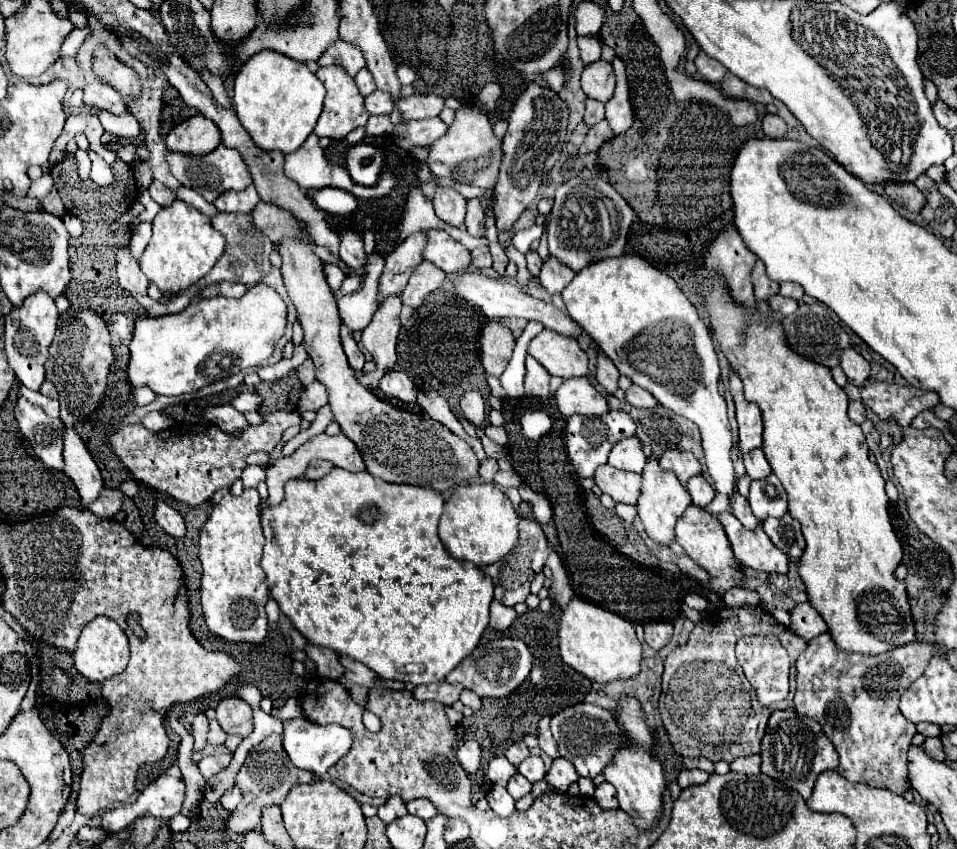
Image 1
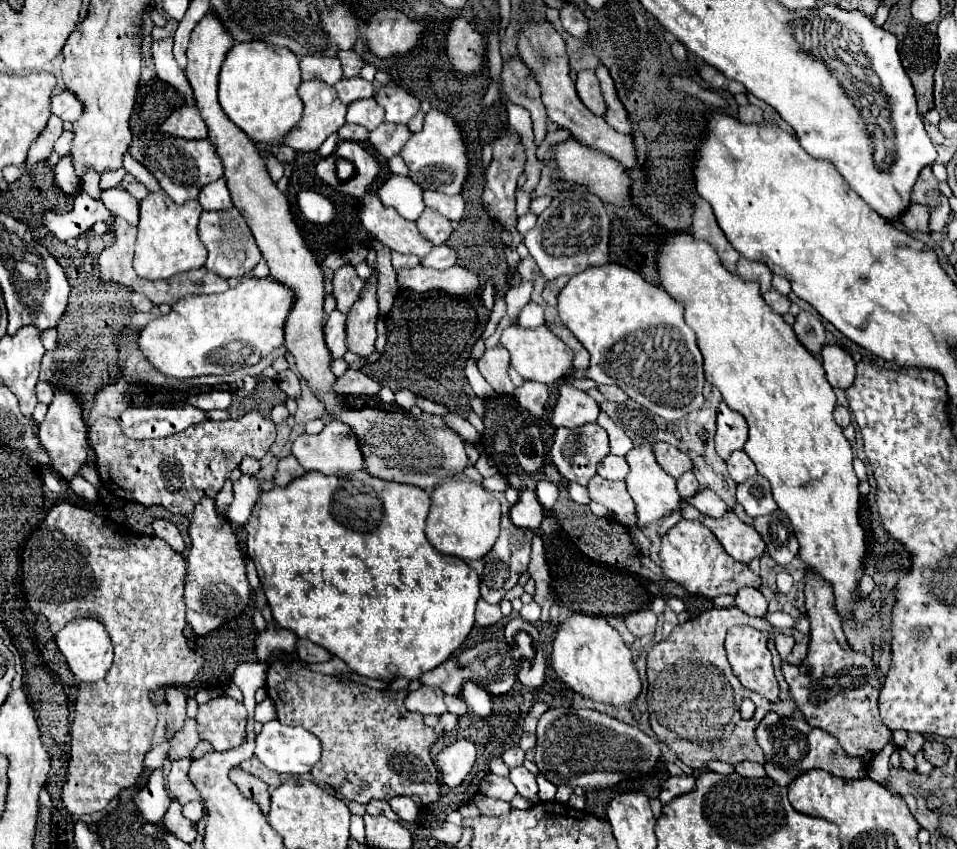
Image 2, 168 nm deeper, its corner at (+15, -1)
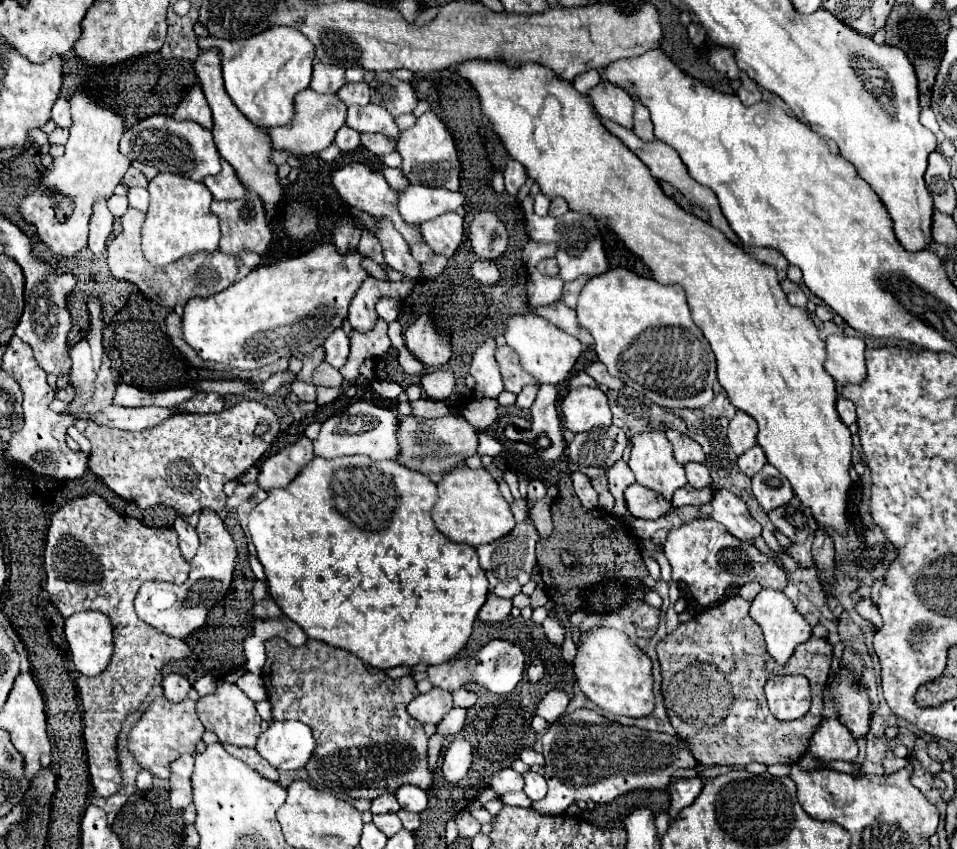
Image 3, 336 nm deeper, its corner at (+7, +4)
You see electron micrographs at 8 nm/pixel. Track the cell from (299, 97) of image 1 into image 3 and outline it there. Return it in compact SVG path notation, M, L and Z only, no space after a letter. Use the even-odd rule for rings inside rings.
M270 28L244 40L198 38L200 48L220 48L226 92L236 108L256 126L274 128L294 118L296 92L308 88L312 76L312 42L294 28Z

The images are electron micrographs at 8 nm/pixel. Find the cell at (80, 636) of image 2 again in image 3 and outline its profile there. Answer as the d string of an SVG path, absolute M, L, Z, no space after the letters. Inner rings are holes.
M96 610L72 614L64 622L72 662L84 676L98 676L114 654L114 634L108 616Z

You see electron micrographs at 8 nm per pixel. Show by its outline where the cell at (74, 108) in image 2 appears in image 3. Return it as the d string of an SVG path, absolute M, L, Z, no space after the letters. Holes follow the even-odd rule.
M58 98L56 104L52 106L52 120L58 124L58 126L66 126L70 128L72 126L72 114L70 114L70 104L66 98Z

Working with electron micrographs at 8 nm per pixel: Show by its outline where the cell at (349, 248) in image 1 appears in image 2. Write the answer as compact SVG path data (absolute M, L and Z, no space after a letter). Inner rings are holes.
M344 265L336 271L334 279L334 297L336 297L336 309L342 313L348 313L352 305L360 299L366 283L356 275L352 265Z

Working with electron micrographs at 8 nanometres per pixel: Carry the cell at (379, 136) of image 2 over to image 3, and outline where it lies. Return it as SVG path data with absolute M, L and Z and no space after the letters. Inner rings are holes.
M362 134L362 144L376 156L384 156L384 154L390 154L396 150L396 138L388 138L384 134Z

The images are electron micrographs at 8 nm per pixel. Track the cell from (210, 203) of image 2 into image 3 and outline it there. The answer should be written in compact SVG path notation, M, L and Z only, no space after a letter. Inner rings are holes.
M222 162L222 172L216 176L204 178L206 188L212 192L216 200L240 200L244 196L244 186L236 180L234 168L228 162Z

